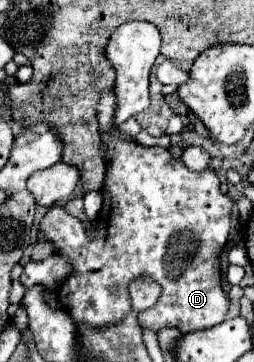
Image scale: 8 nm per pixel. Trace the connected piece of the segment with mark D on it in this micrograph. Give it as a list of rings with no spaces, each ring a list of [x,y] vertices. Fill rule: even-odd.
[[[112,87],[110,93],[102,93],[100,101],[98,101],[98,105],[96,105],[96,117],[98,117],[98,125],[100,125],[100,135],[104,137],[104,143],[106,143],[106,147],[108,147],[108,165],[106,165],[106,175],[104,175],[104,185],[102,185],[104,205],[102,205],[100,213],[98,213],[98,217],[94,219],[94,233],[88,235],[84,223],[82,223],[78,217],[66,213],[64,209],[50,209],[50,211],[44,215],[42,223],[40,223],[40,231],[46,233],[48,241],[52,241],[52,243],[56,245],[56,253],[58,253],[58,255],[64,255],[64,257],[70,257],[70,261],[72,261],[72,265],[74,265],[74,273],[58,287],[58,301],[60,301],[60,305],[62,305],[64,311],[68,309],[68,313],[72,315],[74,321],[84,321],[84,323],[90,325],[90,327],[106,327],[106,325],[110,325],[110,323],[120,321],[122,317],[126,317],[126,315],[130,313],[130,309],[132,309],[132,305],[130,305],[130,295],[128,295],[128,285],[130,285],[130,281],[134,281],[134,279],[138,279],[138,277],[142,277],[142,275],[150,275],[150,277],[154,277],[154,279],[162,285],[162,295],[160,295],[160,299],[158,299],[158,303],[156,303],[154,307],[150,307],[150,309],[146,309],[146,311],[142,311],[142,313],[138,315],[138,321],[140,321],[142,327],[150,327],[150,329],[154,329],[154,331],[158,331],[158,329],[162,329],[162,327],[182,327],[182,333],[190,333],[190,331],[200,331],[200,329],[208,329],[208,327],[212,327],[212,325],[218,325],[218,323],[222,323],[222,321],[226,319],[226,311],[228,311],[228,307],[230,307],[230,299],[226,297],[226,293],[222,291],[222,285],[220,285],[222,273],[220,273],[220,259],[218,259],[218,257],[220,257],[222,249],[224,249],[226,243],[228,243],[228,235],[230,235],[230,215],[232,215],[232,205],[234,205],[234,201],[232,201],[228,195],[224,195],[224,193],[220,191],[220,181],[218,181],[218,177],[216,177],[214,171],[202,171],[202,173],[190,171],[182,161],[174,159],[174,157],[168,153],[168,149],[164,149],[164,147],[144,147],[144,145],[126,141],[126,139],[122,139],[120,135],[116,135],[116,133],[112,131],[112,129],[114,129],[114,125],[112,125],[112,113],[114,113],[114,111],[116,111],[116,91],[114,91],[114,87]]]

